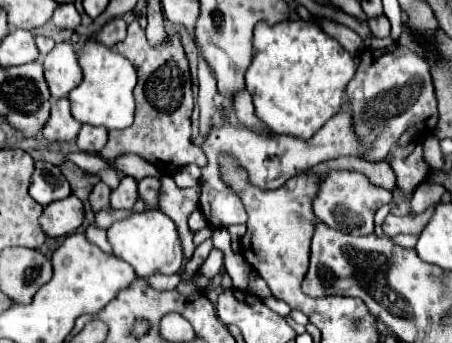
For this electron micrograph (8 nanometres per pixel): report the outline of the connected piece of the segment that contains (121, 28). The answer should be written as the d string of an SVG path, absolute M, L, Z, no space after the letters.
M117 17L117 19L111 19L109 23L105 23L103 29L95 35L95 39L107 47L113 47L115 43L123 41L125 35L127 35L127 23L121 17Z

